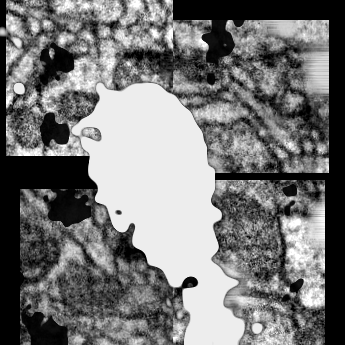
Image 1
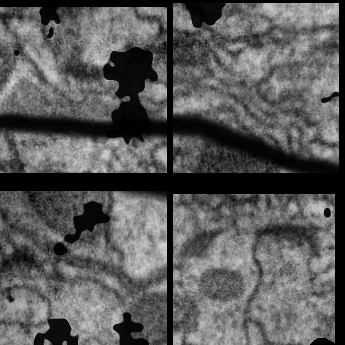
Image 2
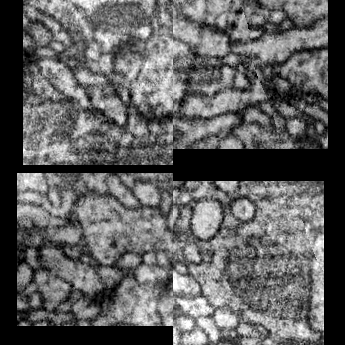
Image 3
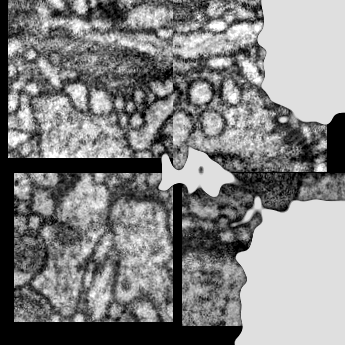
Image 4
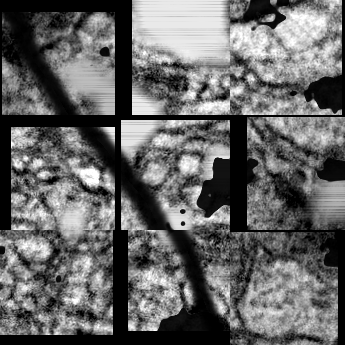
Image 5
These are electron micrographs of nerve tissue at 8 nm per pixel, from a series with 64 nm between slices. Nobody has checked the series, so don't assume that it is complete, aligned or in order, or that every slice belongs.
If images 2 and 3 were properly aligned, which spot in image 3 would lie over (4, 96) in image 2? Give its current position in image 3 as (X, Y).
(75, 141)

